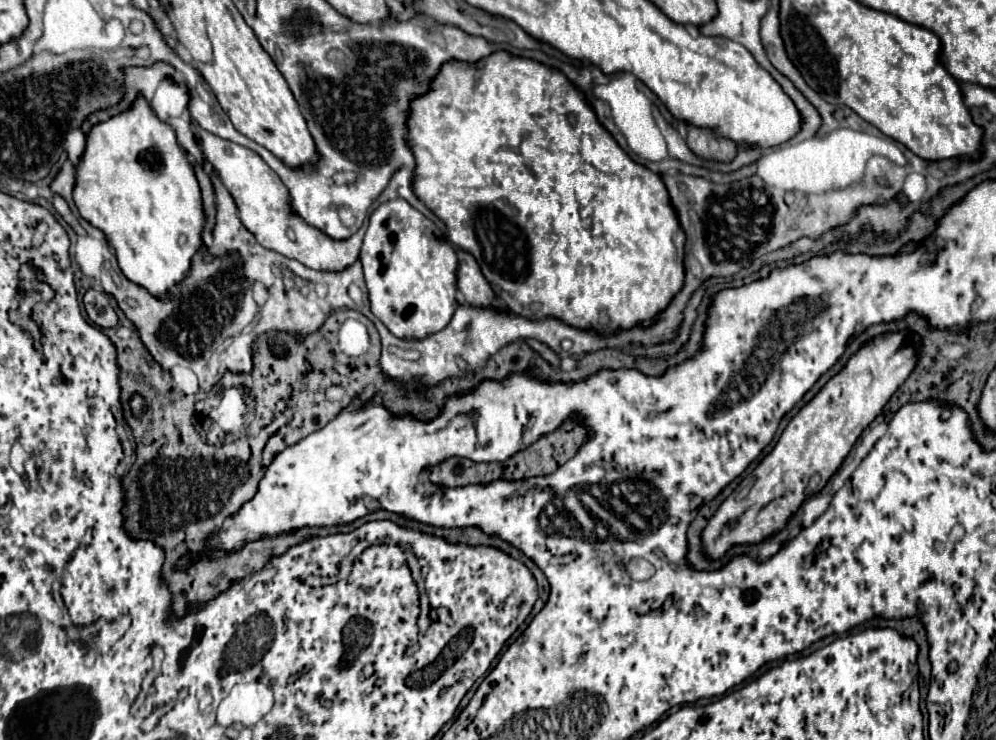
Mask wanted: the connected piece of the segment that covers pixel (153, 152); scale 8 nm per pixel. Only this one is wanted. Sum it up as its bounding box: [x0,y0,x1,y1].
[72,97,204,297]

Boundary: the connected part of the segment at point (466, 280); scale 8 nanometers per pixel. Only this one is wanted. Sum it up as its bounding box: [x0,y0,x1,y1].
[456,249,494,305]

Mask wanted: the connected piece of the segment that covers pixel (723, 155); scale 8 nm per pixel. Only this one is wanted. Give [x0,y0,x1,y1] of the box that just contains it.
[686,125,736,161]

